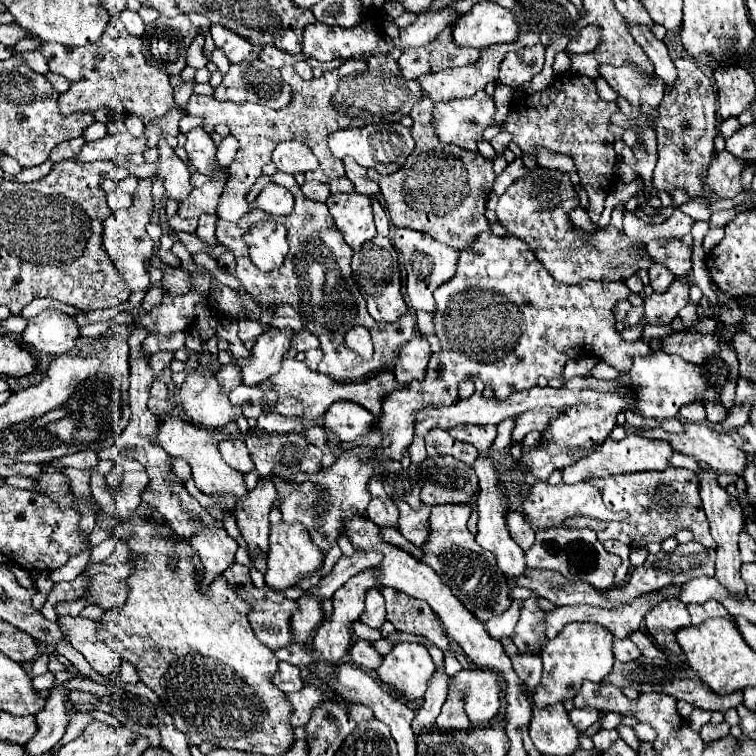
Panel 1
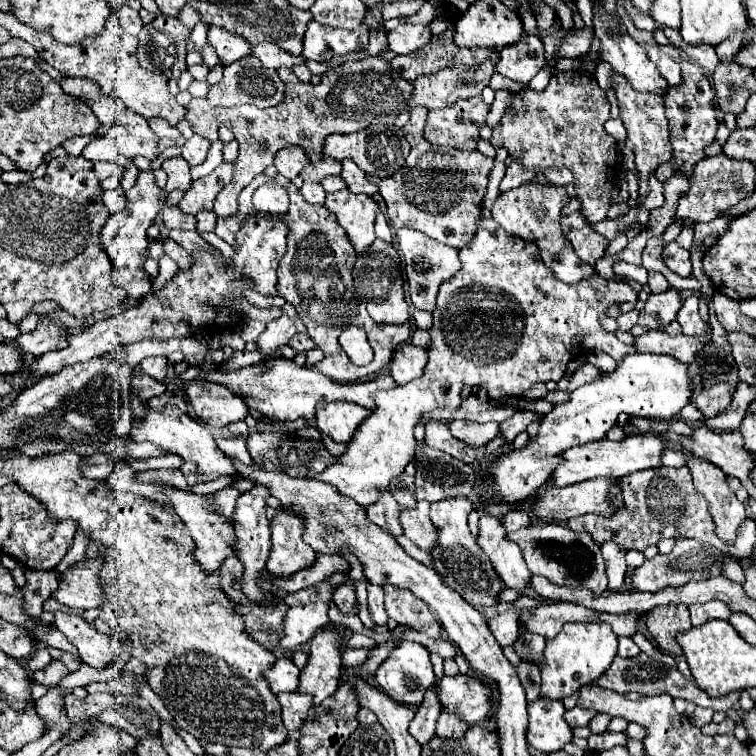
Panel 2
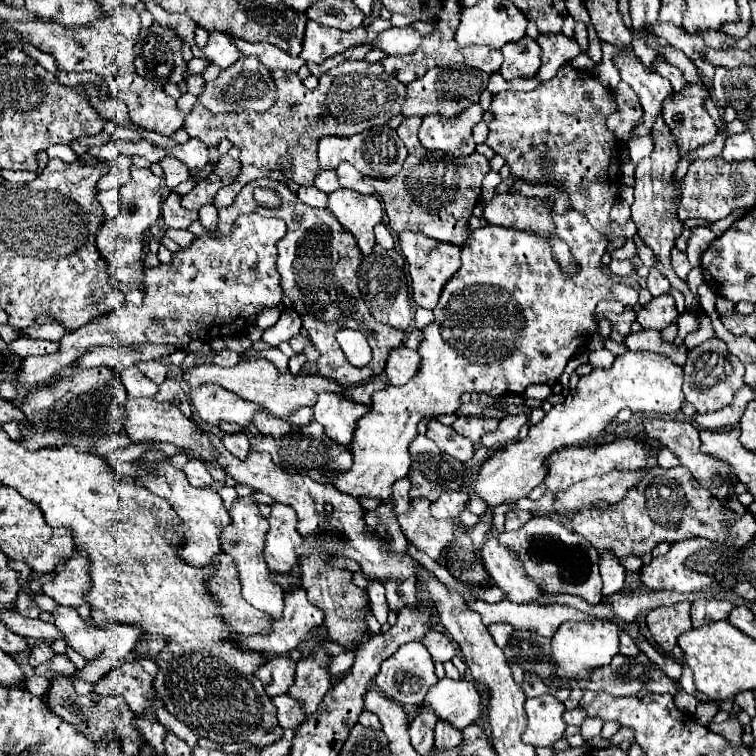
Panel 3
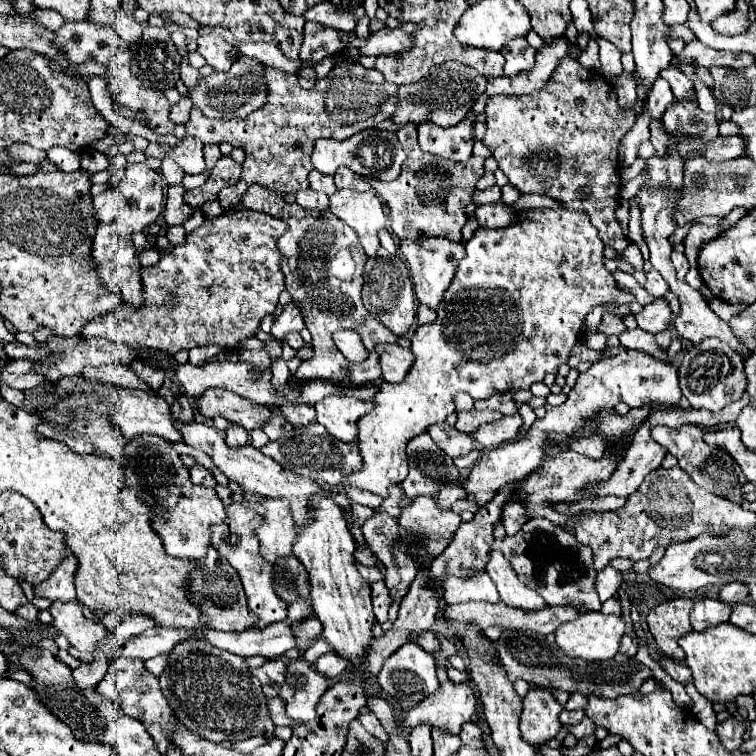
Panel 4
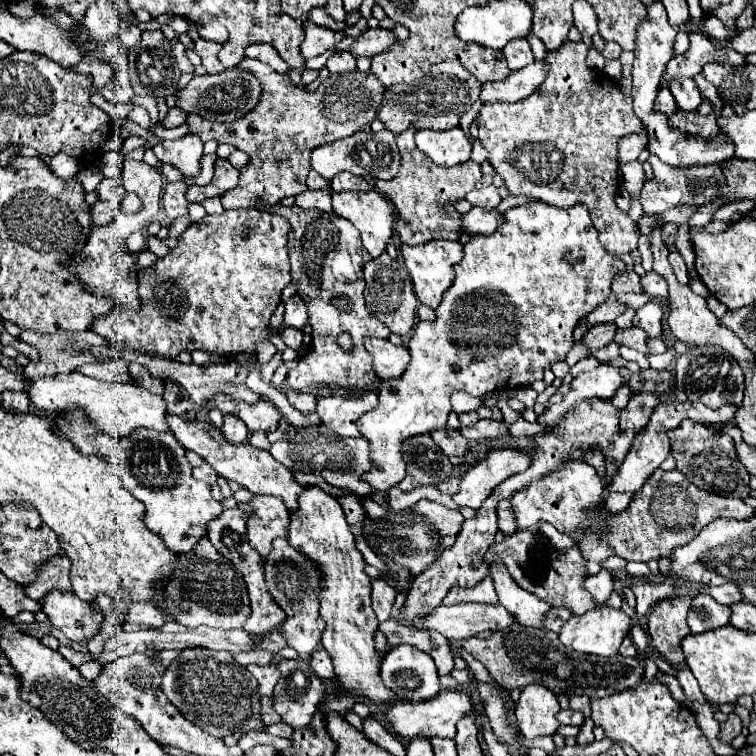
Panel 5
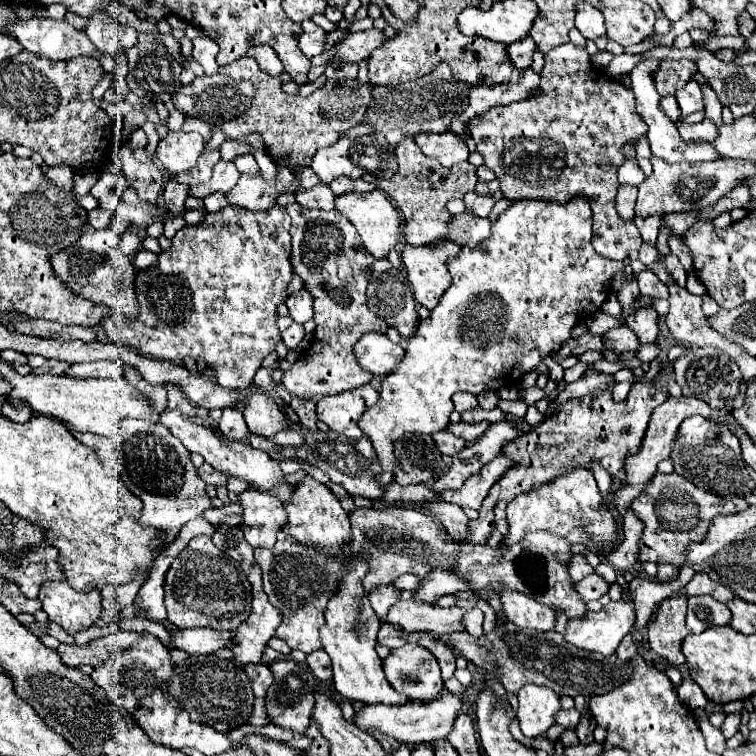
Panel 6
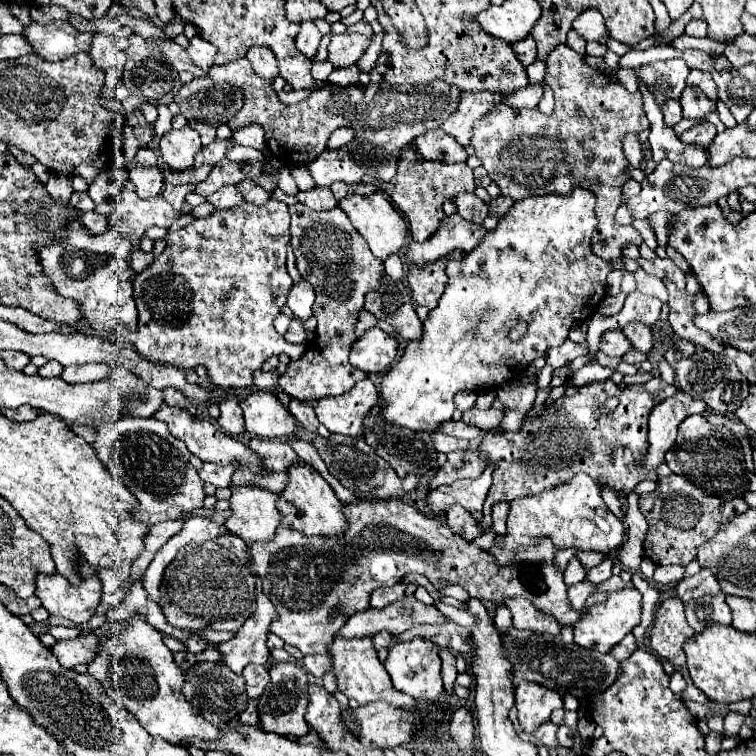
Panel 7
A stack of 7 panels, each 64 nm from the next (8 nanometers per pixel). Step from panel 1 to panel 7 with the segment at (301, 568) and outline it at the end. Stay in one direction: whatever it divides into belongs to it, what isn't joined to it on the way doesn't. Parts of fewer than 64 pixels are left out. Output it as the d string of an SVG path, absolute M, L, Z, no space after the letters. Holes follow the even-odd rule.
M240 484L240 486L230 486L232 496L228 498L230 502L230 518L226 518L226 528L240 536L244 542L256 542L256 540L272 540L274 538L274 530L280 524L282 516L276 510L276 494L260 488L260 486L252 486L252 484Z

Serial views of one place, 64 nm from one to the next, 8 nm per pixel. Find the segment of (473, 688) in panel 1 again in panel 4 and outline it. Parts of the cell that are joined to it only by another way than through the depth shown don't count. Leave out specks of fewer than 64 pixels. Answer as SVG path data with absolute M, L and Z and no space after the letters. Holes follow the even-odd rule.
M444 682L426 700L406 710L402 724L406 732L412 732L412 728L416 728L418 724L430 724L432 728L440 728L442 732L458 734L460 726L472 720L474 712L476 712L476 698L470 686Z

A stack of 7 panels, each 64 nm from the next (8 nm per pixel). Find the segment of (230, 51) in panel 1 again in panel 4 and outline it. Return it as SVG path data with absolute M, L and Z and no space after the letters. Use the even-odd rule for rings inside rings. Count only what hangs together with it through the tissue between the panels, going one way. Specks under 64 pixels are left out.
M218 34L198 38L198 54L216 72L226 72L232 66L232 60L228 58L228 50L230 50L230 44L224 42Z

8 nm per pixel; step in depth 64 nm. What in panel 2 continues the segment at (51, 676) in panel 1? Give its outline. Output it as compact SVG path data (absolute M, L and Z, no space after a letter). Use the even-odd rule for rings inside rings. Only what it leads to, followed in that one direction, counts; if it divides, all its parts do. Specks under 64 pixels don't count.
M52 660L46 668L42 668L42 670L36 670L34 674L32 674L32 678L36 680L36 682L40 682L40 684L46 684L46 686L56 686L64 676L68 676L70 672L68 672L68 668L60 662L60 660Z

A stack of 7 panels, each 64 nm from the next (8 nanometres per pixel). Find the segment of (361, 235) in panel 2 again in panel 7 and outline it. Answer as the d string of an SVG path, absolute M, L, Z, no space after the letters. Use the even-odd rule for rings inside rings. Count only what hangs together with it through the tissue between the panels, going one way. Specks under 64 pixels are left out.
M376 192L370 196L354 196L352 194L352 196L346 196L344 200L340 200L338 206L348 214L350 222L364 236L364 240L368 242L368 246L376 258L386 260L390 254L396 254L406 244L408 226L382 192Z

